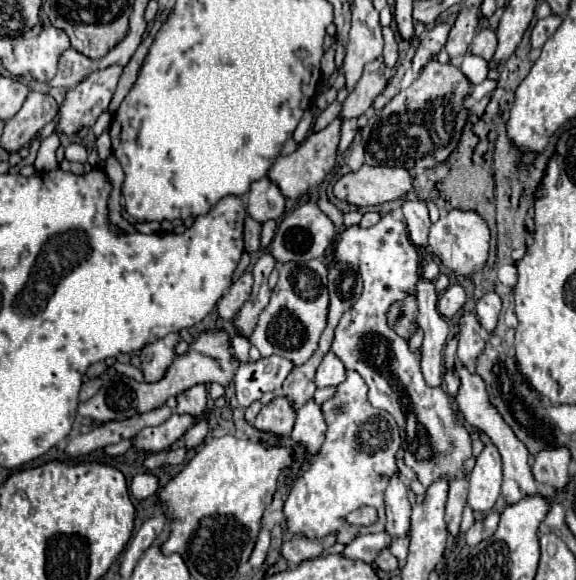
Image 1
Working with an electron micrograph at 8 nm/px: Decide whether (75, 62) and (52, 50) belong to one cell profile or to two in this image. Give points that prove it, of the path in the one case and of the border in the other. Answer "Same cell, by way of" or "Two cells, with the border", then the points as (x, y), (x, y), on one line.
Two cells, with the border (46, 83), (47, 81), (50, 81), (52, 78), (54, 78), (54, 76), (57, 74), (57, 69), (62, 54), (66, 50), (69, 50), (71, 47)

